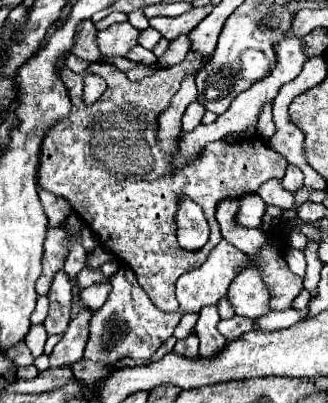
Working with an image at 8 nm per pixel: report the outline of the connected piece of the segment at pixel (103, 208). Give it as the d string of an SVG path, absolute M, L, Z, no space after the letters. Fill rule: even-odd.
M188 53L186 59L180 65L174 67L162 67L156 73L152 73L150 77L144 77L140 81L128 81L128 77L114 65L108 63L90 63L90 67L82 73L74 73L70 71L66 65L62 65L58 69L58 75L66 87L66 93L72 101L72 109L68 113L68 117L64 117L62 121L56 121L48 133L44 135L44 143L42 143L42 153L40 153L40 183L46 191L52 191L60 197L64 197L74 211L78 213L78 217L96 233L98 243L106 249L110 249L118 259L122 259L122 263L126 263L128 267L134 269L134 273L138 275L138 283L140 287L148 293L148 297L152 299L152 303L164 312L173 312L179 308L179 303L174 295L176 289L176 281L180 275L200 267L210 251L222 241L222 235L218 231L218 221L215 214L218 204L227 198L241 198L248 193L256 193L260 189L262 183L266 183L268 179L282 179L286 173L286 165L288 161L276 153L272 147L268 147L260 137L258 141L254 139L244 139L244 141L216 141L212 145L208 145L208 149L204 149L204 155L200 155L192 165L188 165L186 169L172 173L172 165L170 161L164 161L164 155L160 153L160 147L156 147L156 125L158 125L158 115L170 105L172 95L180 89L180 83L184 81L184 77L188 75L196 75L198 71L202 71L208 65L210 57L202 55L202 53ZM96 73L100 75L106 83L108 89L104 91L104 95L100 97L100 101L96 101L94 105L84 105L82 103L82 85L84 85L84 77ZM182 197L192 199L194 203L198 203L204 211L204 215L208 217L208 225L210 225L210 239L202 249L196 251L188 251L182 249L178 239L176 239L176 209L178 209L178 201Z

